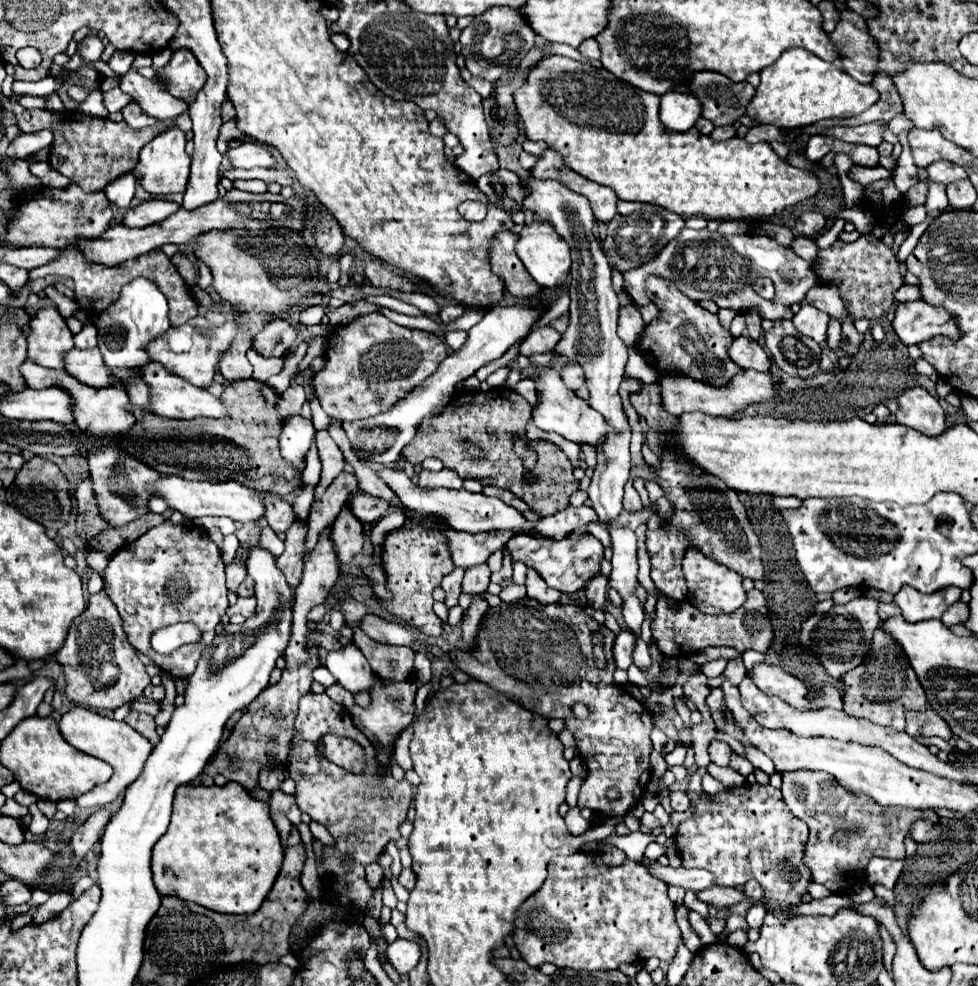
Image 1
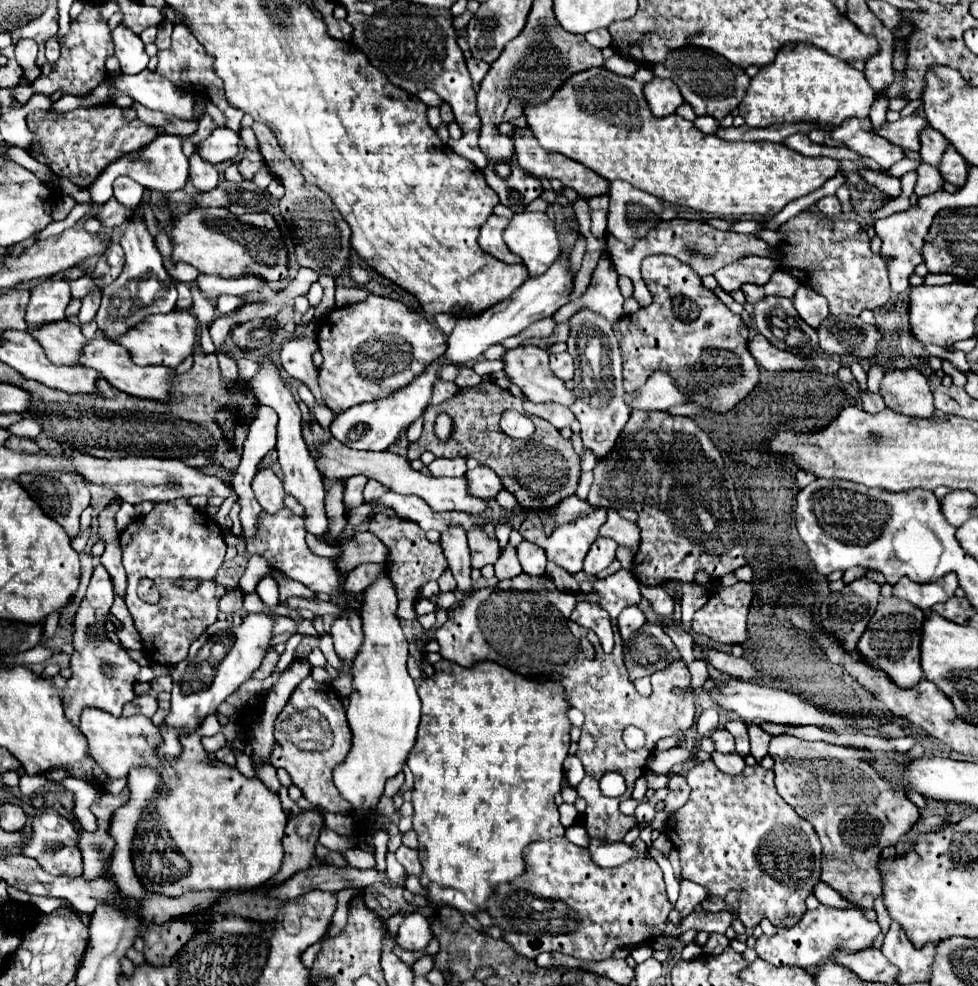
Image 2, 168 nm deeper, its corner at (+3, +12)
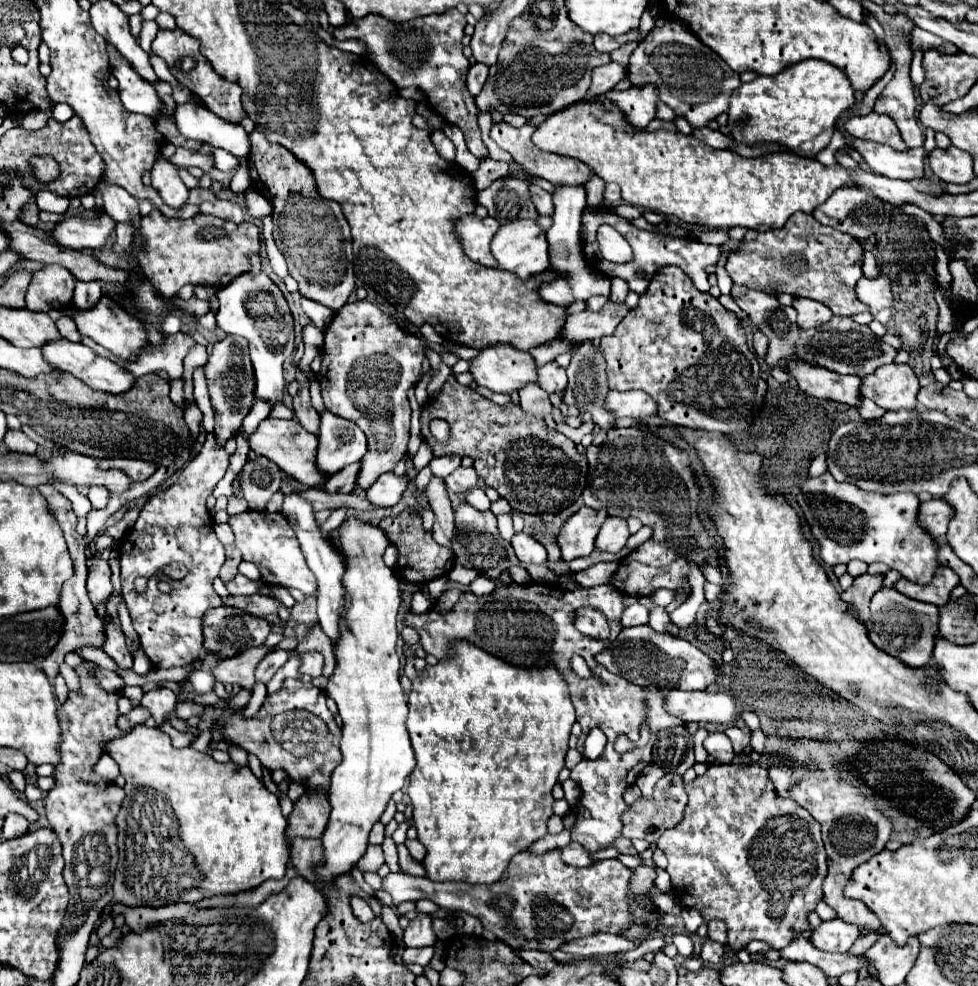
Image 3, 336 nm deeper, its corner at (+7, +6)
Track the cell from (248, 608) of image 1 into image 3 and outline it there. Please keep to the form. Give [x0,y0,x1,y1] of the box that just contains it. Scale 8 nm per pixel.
[203,606,269,658]

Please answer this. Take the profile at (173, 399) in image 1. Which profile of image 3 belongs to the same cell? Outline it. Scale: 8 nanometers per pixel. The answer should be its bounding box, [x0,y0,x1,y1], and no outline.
[41,338,135,394]

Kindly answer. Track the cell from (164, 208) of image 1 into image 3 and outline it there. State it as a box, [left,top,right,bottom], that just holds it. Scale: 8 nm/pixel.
[49,214,115,250]

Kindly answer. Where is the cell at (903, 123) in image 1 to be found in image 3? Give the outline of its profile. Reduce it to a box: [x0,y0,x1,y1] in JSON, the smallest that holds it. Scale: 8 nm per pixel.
[911,28,959,54]

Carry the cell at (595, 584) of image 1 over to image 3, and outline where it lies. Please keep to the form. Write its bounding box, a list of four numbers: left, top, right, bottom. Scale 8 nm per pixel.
[595,516,629,552]

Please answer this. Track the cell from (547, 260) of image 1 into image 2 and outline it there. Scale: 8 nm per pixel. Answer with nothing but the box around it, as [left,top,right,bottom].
[503,212,561,276]

